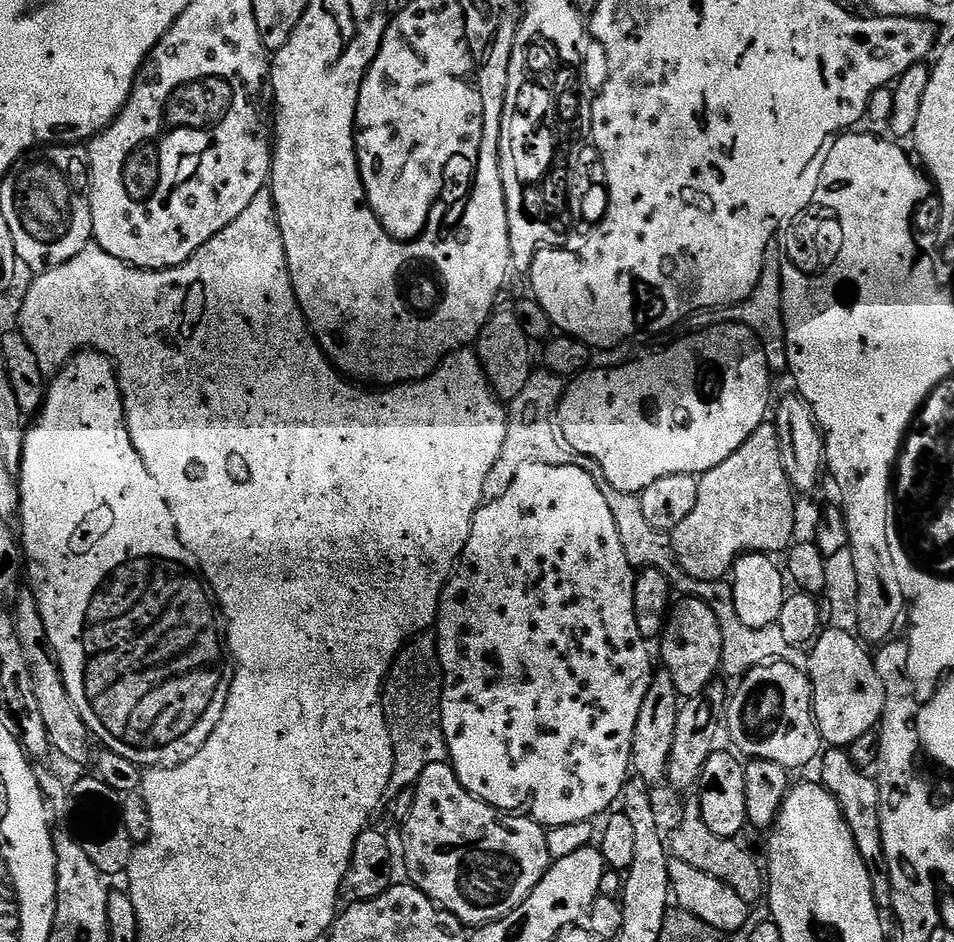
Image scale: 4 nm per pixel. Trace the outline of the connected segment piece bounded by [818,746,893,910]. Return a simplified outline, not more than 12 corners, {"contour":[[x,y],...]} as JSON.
{"contour":[[829,747],[819,783],[834,797],[870,874],[877,908],[892,908],[880,786]]}

